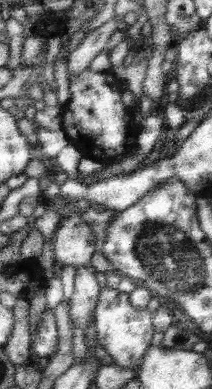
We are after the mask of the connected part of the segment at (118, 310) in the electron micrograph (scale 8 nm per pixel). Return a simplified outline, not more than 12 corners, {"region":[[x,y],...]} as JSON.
{"region":[[100,288],[99,344],[120,369],[140,370],[153,313]]}

